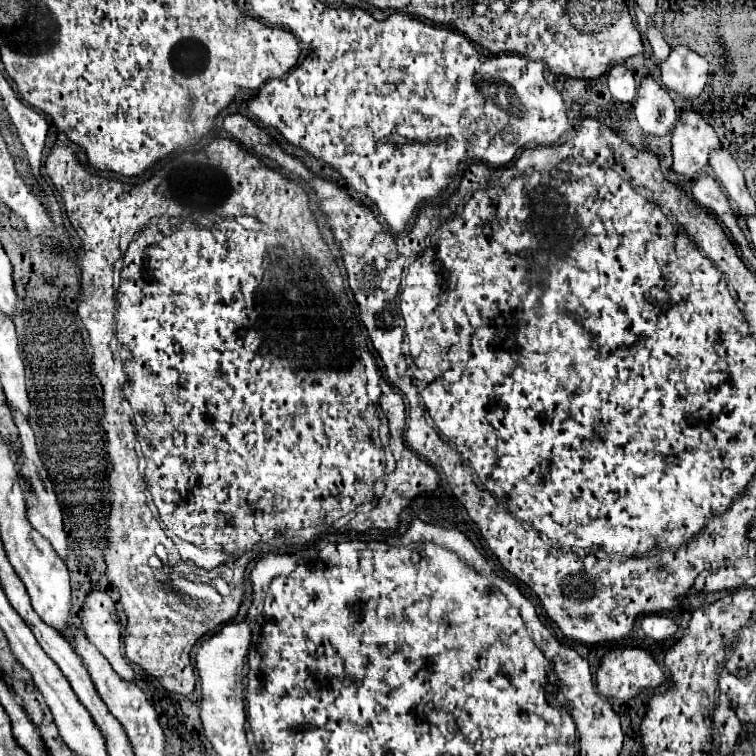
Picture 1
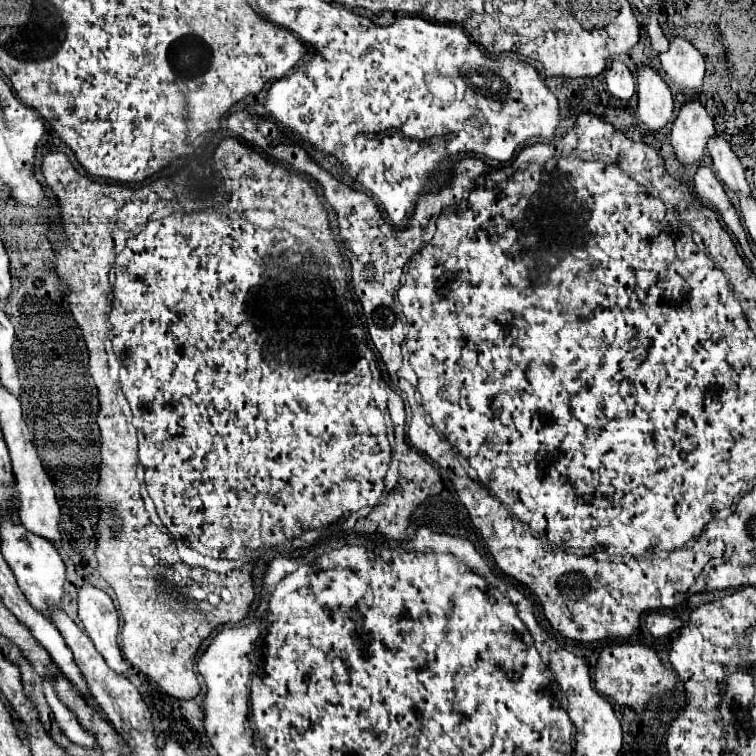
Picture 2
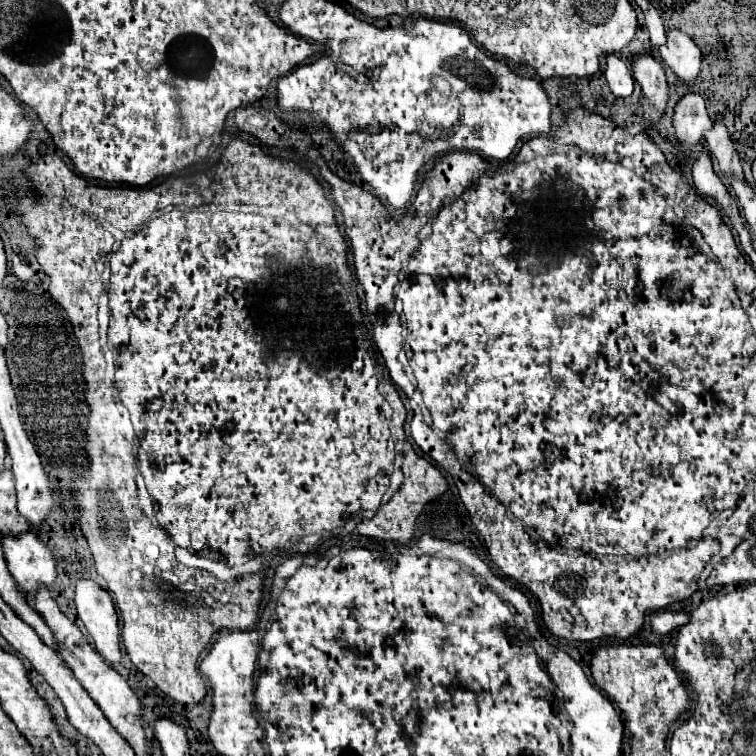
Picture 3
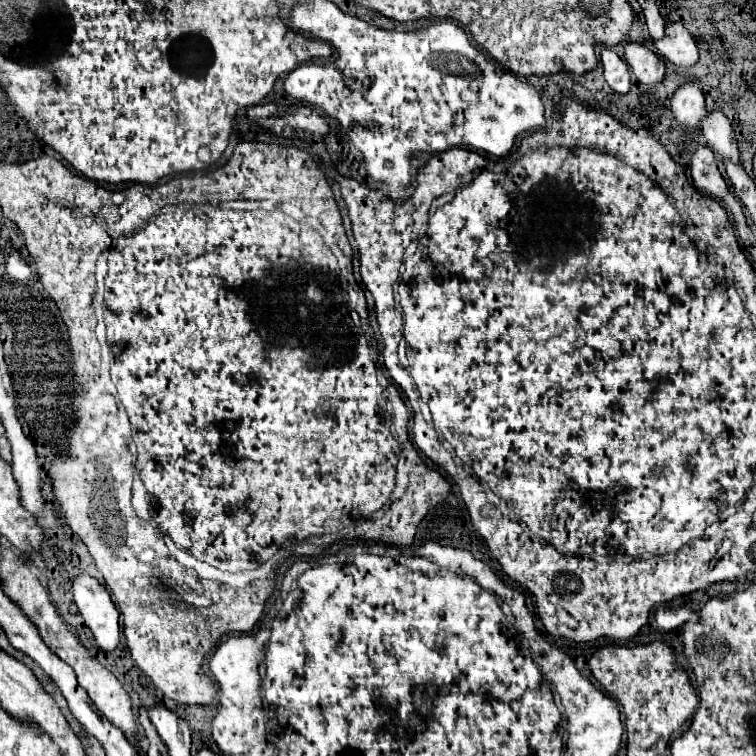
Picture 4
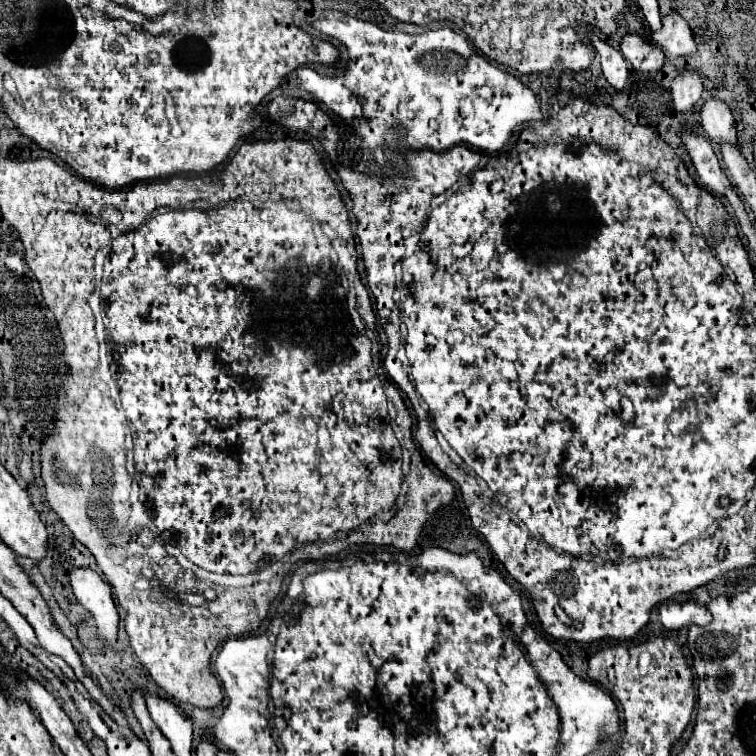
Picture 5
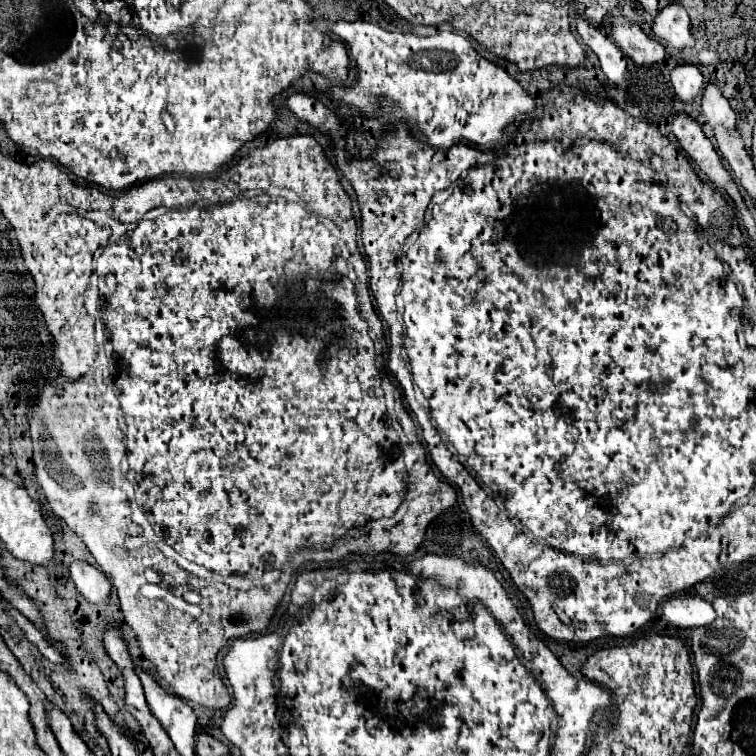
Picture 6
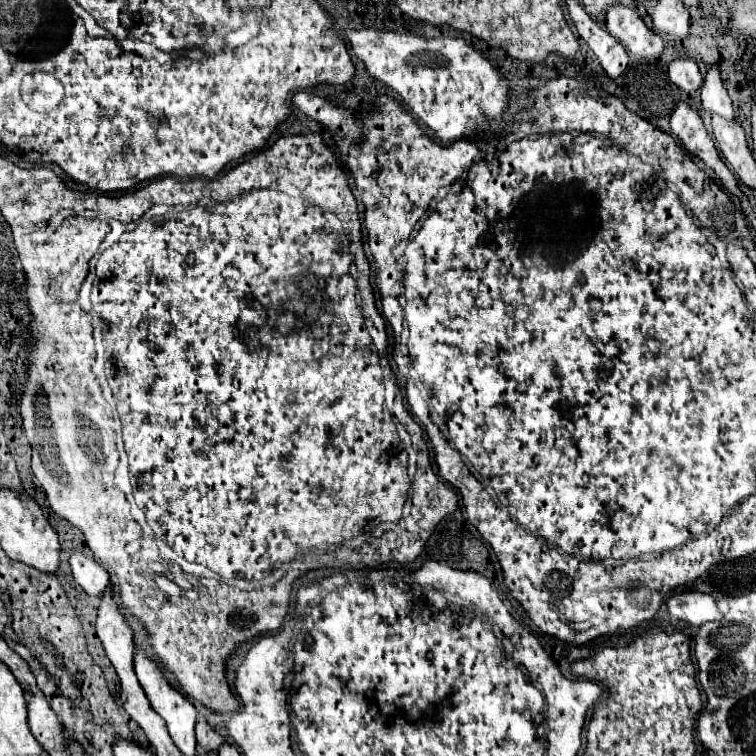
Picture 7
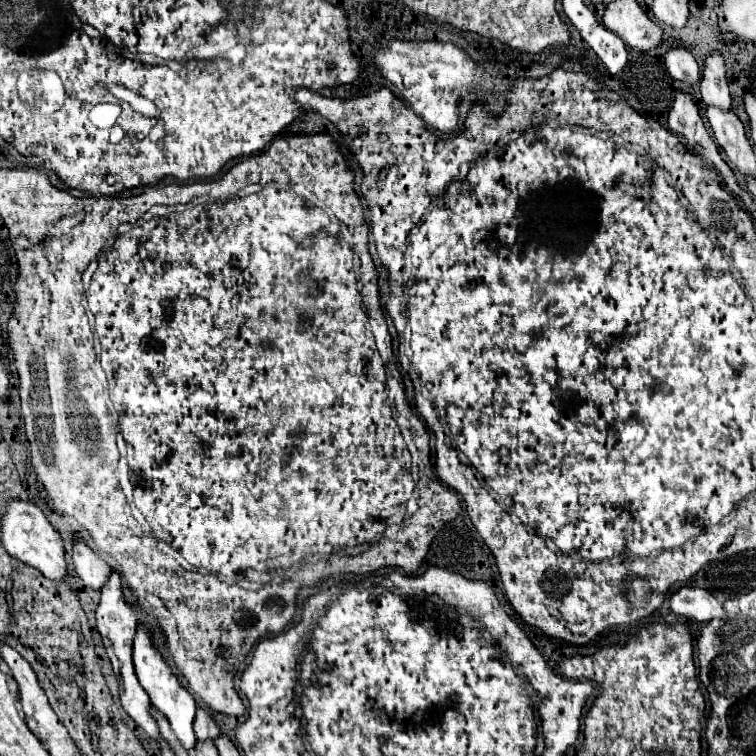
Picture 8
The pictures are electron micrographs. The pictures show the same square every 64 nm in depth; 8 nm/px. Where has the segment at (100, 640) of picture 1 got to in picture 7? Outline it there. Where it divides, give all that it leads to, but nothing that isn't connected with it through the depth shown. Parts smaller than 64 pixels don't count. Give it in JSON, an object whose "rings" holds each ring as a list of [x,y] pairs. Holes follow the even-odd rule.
{"rings":[[[82,552],[72,554],[70,558],[74,580],[82,586],[86,594],[100,596],[104,588],[110,584],[110,574],[104,566],[100,566],[92,556],[86,556]]]}

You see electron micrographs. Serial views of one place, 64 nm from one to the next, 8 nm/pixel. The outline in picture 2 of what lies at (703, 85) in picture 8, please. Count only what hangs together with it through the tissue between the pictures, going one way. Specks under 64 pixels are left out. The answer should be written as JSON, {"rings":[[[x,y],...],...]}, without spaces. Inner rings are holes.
{"rings":[[[716,134],[708,140],[708,152],[714,162],[714,170],[718,178],[732,190],[732,192],[750,192],[748,182],[744,178],[744,170],[740,166],[738,156],[732,152],[730,144],[722,134]]]}

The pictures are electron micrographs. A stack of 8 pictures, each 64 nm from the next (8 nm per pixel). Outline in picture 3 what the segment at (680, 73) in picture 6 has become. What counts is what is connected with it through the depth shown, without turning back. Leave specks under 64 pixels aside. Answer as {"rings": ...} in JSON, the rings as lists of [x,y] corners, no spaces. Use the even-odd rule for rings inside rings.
{"rings":[[[688,92],[674,106],[674,128],[676,138],[682,146],[696,146],[704,132],[712,128],[712,120],[706,112],[706,102],[700,94]]]}

